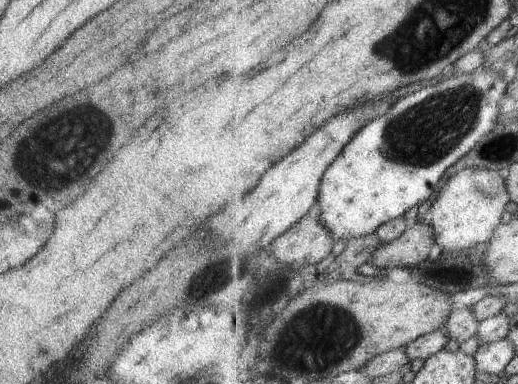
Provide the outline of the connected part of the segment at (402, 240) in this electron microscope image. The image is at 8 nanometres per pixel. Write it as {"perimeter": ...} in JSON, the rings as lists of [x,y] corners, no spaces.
{"perimeter":[[[426,219],[408,228],[399,238],[381,245],[373,254],[371,262],[377,270],[408,267],[415,271],[415,264],[429,258],[436,243],[434,226]]]}

